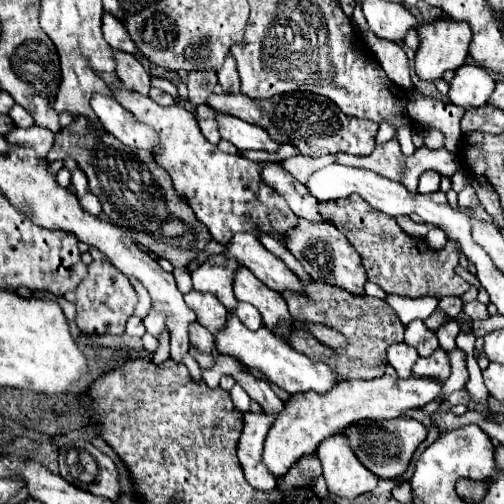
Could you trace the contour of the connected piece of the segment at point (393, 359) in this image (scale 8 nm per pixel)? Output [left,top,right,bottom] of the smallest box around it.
[388,342,418,378]

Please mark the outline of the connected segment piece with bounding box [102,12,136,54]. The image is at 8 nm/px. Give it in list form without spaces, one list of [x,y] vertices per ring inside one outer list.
[[[104,12],[102,16],[102,34],[104,40],[114,48],[114,50],[122,50],[122,52],[136,52],[134,42],[130,40],[126,28],[120,24],[120,20],[116,20],[116,16],[112,16],[110,12]]]

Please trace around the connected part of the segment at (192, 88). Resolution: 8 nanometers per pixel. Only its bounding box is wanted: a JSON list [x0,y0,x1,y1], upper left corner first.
[186,72,218,108]

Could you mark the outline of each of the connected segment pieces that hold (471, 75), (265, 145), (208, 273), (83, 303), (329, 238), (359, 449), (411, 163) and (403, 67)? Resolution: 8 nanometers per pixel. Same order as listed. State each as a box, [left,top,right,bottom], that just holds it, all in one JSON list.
[[448,64,494,106],[216,112,278,150],[192,252,242,312],[76,260,138,334],[286,220,368,294],[342,418,428,480],[404,146,458,192],[366,30,412,90]]

